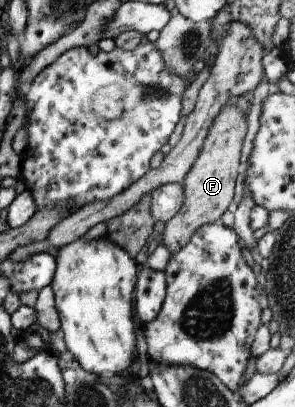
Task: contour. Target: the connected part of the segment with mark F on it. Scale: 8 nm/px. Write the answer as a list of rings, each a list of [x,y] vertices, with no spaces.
[[[231,100],[222,106],[208,128],[199,156],[193,161],[189,172],[181,182],[183,187],[181,208],[173,218],[164,222],[161,244],[165,246],[169,256],[175,254],[179,248],[183,248],[193,236],[193,232],[203,224],[227,220],[226,210],[233,198],[235,178],[242,171],[239,165],[239,154],[241,154],[241,143],[247,130],[245,117],[243,112],[239,112],[234,100]]]

